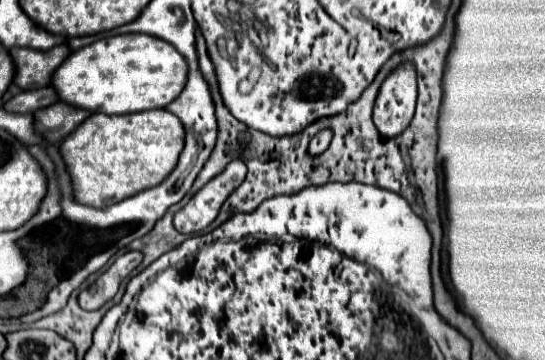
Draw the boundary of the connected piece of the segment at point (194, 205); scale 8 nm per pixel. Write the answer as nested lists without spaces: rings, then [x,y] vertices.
[[[239,158],[233,159],[227,165],[227,171],[223,171],[223,175],[217,175],[215,179],[211,179],[203,189],[199,189],[191,197],[191,201],[185,207],[181,207],[175,213],[173,219],[175,229],[179,233],[191,235],[209,227],[219,215],[227,195],[243,183],[245,175],[247,175],[247,165]]]

